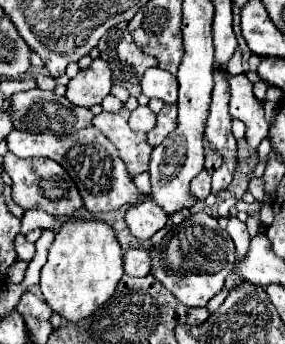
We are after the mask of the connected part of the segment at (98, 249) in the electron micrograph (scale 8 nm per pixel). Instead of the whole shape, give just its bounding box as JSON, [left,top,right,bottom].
[40,218,122,322]

